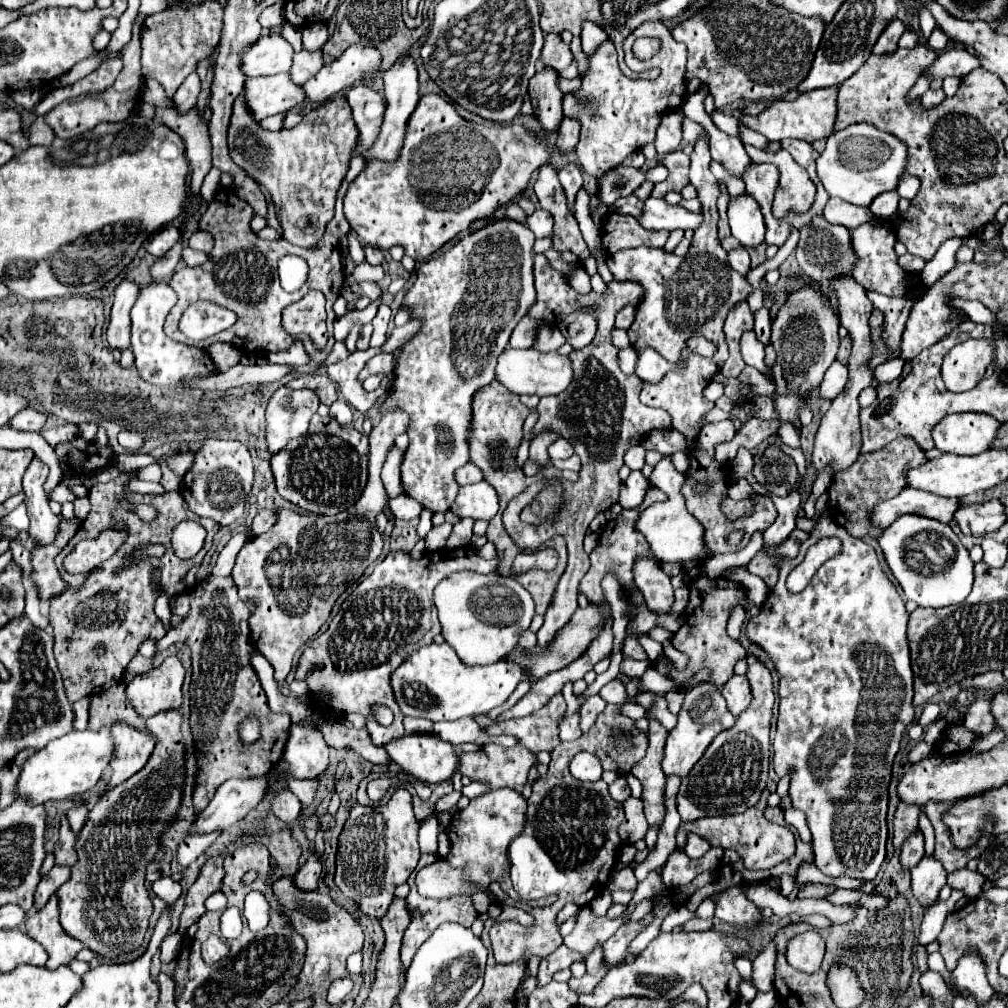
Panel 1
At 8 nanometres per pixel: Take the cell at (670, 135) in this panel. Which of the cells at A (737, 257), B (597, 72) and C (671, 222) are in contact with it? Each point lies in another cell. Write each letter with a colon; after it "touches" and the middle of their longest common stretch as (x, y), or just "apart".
A: apart
B: touches (660, 121)
C: apart

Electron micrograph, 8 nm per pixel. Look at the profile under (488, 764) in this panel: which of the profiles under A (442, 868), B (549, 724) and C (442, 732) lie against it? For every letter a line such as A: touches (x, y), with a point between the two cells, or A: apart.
A: touches (503, 787)
B: touches (526, 748)
C: touches (499, 744)

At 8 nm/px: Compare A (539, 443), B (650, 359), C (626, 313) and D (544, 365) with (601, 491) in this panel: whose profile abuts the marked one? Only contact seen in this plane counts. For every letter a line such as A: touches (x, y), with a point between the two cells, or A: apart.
A: touches (549, 431)
B: touches (638, 378)
C: touches (615, 319)
D: touches (571, 380)

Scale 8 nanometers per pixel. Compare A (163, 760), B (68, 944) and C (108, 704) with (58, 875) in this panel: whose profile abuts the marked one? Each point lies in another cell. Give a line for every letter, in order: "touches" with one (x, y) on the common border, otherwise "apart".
A: touches (68, 879)
B: touches (45, 904)
C: apart

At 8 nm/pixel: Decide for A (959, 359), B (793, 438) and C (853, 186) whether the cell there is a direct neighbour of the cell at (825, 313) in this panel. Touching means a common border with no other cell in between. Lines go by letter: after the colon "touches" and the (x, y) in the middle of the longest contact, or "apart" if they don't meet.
A: apart
B: touches (790, 423)
C: apart

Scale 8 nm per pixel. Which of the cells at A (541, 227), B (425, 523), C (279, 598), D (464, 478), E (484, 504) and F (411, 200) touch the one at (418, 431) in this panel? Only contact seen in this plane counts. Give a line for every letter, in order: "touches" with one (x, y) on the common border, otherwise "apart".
A: touches (530, 230)
B: touches (429, 509)
C: touches (401, 411)
D: touches (457, 470)
E: touches (455, 498)
F: touches (433, 256)

